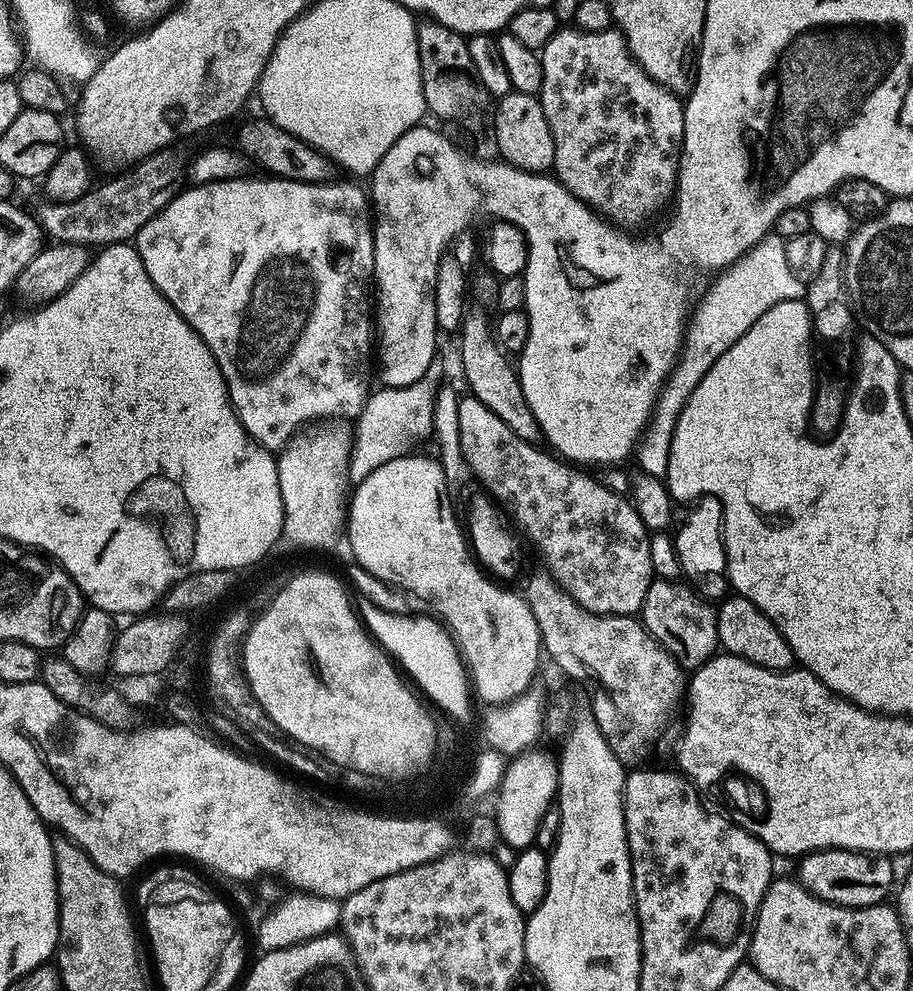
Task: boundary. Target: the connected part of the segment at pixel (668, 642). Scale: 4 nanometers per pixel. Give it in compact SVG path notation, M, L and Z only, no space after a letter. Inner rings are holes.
M653 579L646 590L644 605L640 607L638 616L651 636L656 639L665 650L677 658L684 656L700 656L711 658L717 655L721 647L719 630L716 625L717 613L708 604L707 599L701 598L691 587L676 588L671 580Z

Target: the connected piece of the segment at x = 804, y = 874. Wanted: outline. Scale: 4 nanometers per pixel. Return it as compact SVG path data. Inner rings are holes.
M832 848L809 852L799 861L801 884L822 900L832 904L861 908L883 903L894 882L894 866L884 856L851 852L848 849Z

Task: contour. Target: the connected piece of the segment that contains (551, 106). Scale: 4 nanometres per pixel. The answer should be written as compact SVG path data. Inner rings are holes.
M575 26L561 27L546 42L546 46L539 53L542 74L542 86L538 93L542 110L545 112L546 122L549 123L550 134L554 142L554 176L577 196L582 203L587 204L596 213L610 220L613 224L625 226L639 225L639 220L652 216L664 203L673 199L676 191L676 180L680 177L680 153L684 151L684 104L681 97L668 88L664 88L654 78L650 78L642 70L642 66L628 48L624 40L624 33L619 30L606 32L585 32Z

